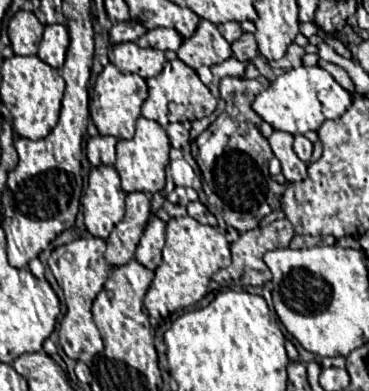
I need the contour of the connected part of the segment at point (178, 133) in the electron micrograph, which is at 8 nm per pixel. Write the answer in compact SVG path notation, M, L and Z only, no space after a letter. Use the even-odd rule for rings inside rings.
M170 123L165 127L171 147L180 149L190 142L190 134L181 123Z

